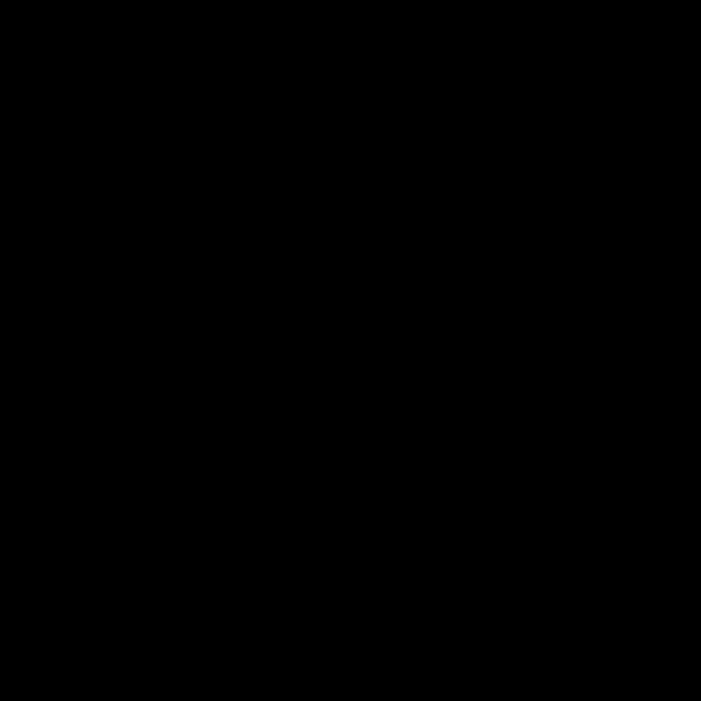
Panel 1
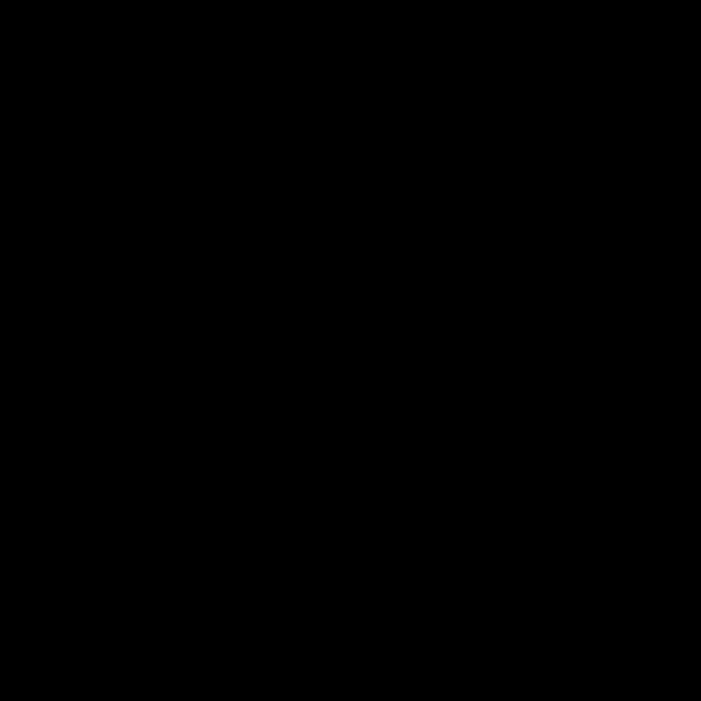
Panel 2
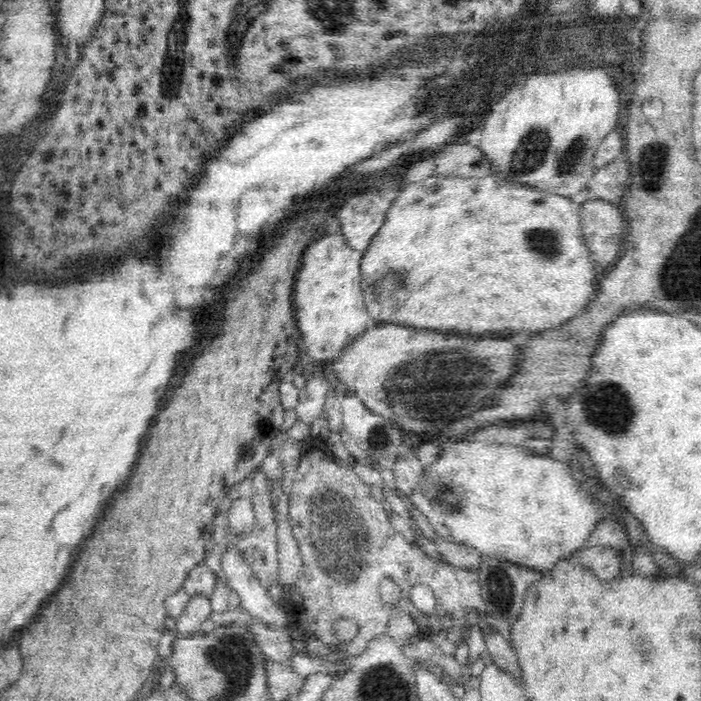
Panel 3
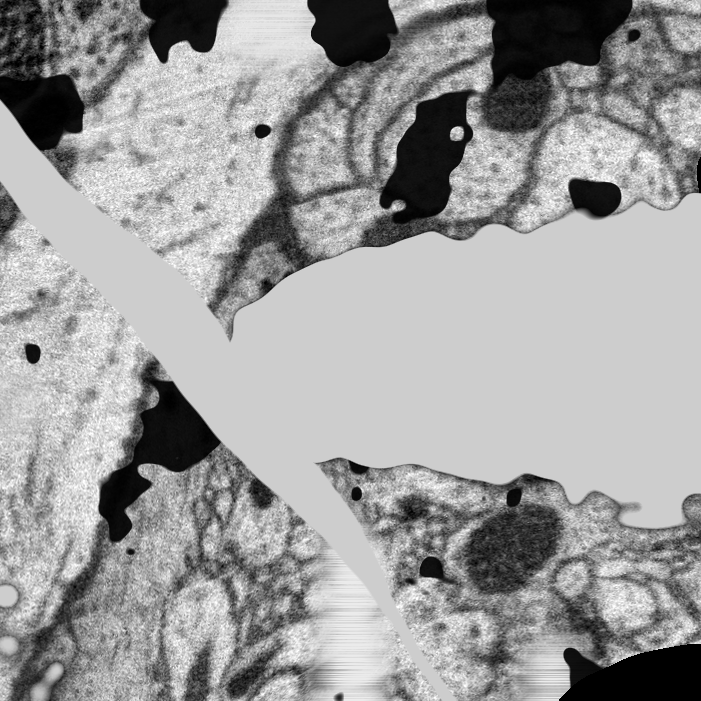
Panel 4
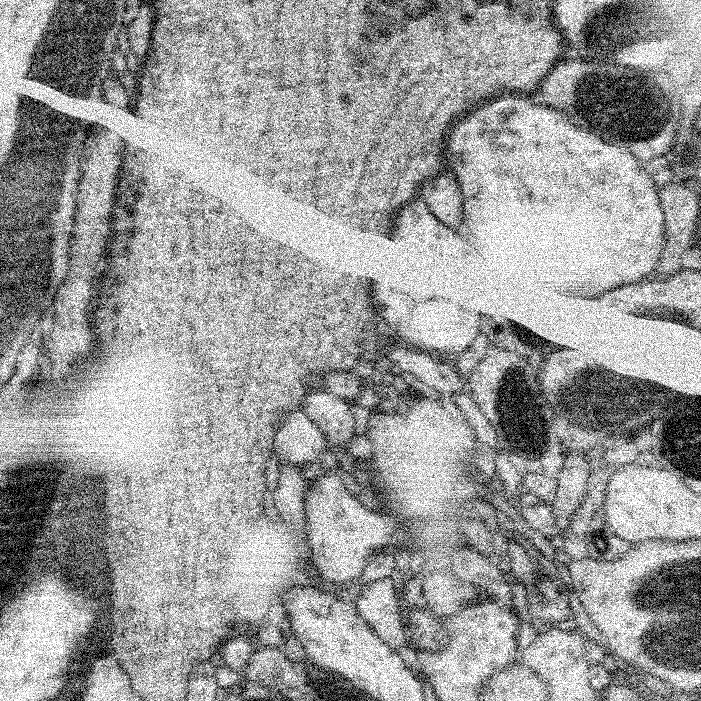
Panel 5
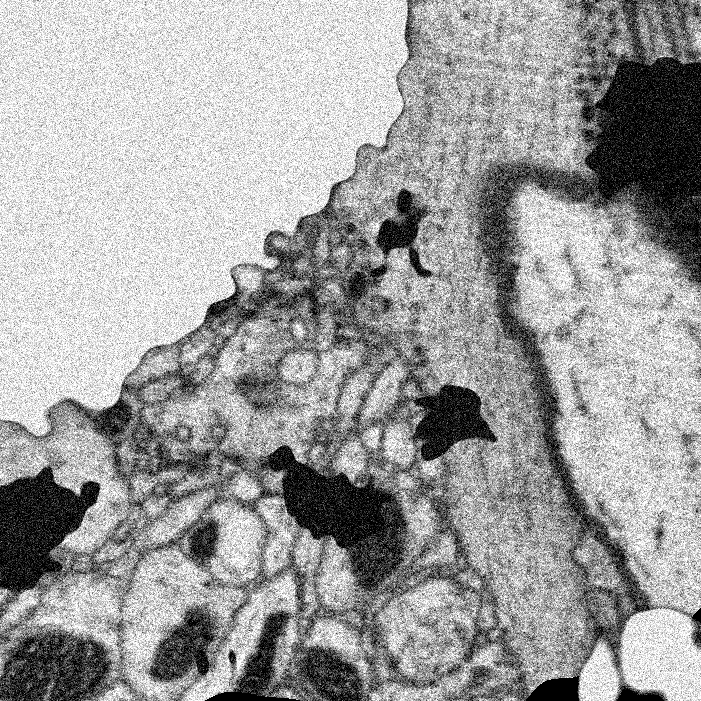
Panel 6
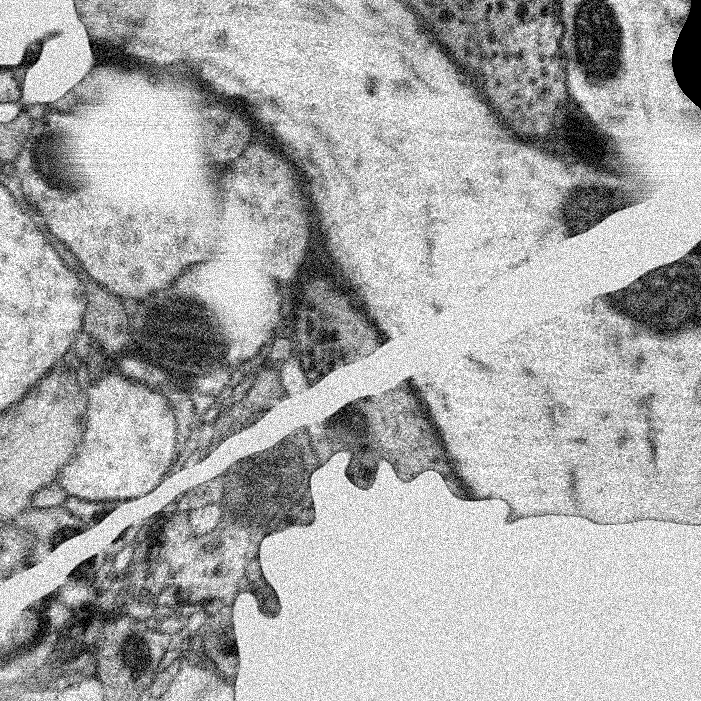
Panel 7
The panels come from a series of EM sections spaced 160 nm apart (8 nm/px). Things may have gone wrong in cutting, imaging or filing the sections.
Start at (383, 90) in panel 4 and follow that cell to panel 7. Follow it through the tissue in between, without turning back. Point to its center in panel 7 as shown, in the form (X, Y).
(89, 91)

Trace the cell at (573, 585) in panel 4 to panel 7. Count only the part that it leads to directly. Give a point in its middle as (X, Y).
(87, 697)

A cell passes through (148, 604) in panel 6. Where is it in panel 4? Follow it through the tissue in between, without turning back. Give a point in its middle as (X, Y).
(448, 649)

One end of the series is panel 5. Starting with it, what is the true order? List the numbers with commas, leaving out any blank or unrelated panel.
5, 6, 3, 7, 4

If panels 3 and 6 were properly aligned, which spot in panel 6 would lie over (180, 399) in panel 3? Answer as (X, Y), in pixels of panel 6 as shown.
(451, 259)

